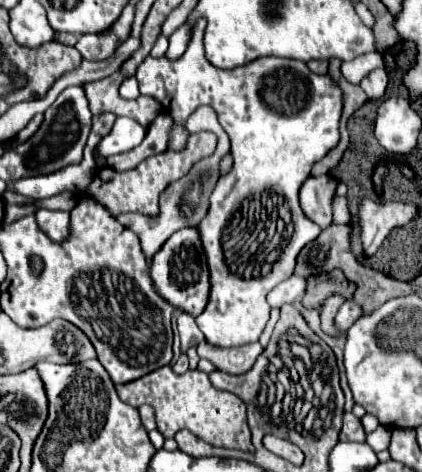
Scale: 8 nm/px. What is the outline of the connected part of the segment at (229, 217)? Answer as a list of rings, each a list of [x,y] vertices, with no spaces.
[[[199,18],[191,28],[191,38],[187,50],[181,58],[169,60],[167,56],[153,58],[147,56],[137,68],[139,92],[143,96],[153,96],[161,108],[165,102],[167,114],[173,120],[173,130],[169,134],[169,150],[183,150],[189,132],[184,123],[195,108],[209,104],[215,108],[223,130],[231,140],[233,154],[233,170],[219,178],[213,194],[211,206],[205,218],[197,224],[197,232],[207,256],[209,266],[209,302],[207,308],[195,318],[199,330],[205,334],[205,340],[213,346],[231,348],[257,342],[267,320],[269,320],[269,304],[265,296],[279,282],[287,280],[293,274],[293,260],[301,252],[301,248],[315,240],[321,232],[313,222],[301,214],[297,202],[297,190],[307,180],[309,170],[315,162],[319,162],[329,148],[339,142],[339,118],[341,118],[341,90],[329,76],[313,74],[305,62],[287,60],[287,58],[257,58],[249,64],[223,70],[207,62],[203,50],[203,32],[207,20]]]

